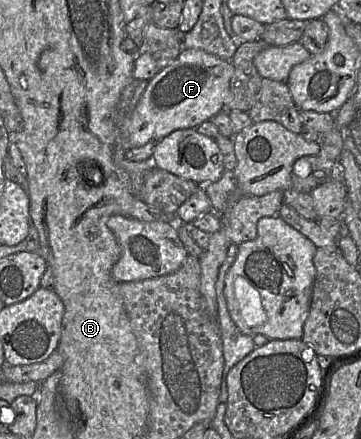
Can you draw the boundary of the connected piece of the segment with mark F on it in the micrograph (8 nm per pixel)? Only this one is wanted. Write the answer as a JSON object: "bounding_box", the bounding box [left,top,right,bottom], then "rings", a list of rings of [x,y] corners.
{"bounding_box":[129,48,233,149],"rings":[[[183,48],[171,64],[148,81],[130,119],[129,149],[159,141],[176,130],[196,128],[225,110],[230,101],[230,80],[233,73],[231,61],[200,49]]]}

